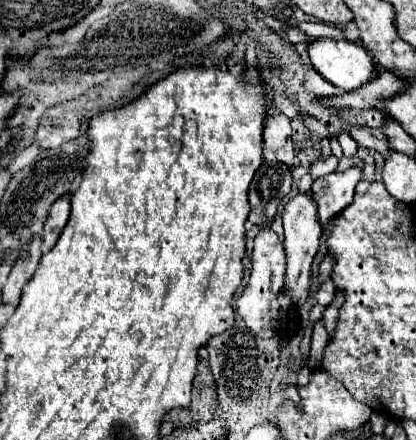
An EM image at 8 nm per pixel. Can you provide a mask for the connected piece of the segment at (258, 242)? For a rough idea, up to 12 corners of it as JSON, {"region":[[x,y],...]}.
{"region":[[272,229],[254,237],[250,281],[238,313],[258,337],[274,337],[284,247]]}

